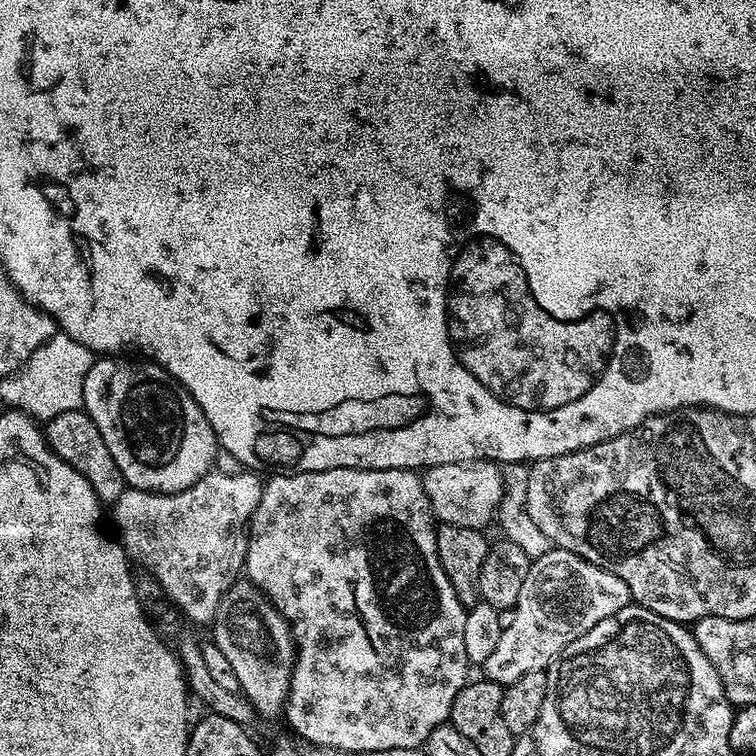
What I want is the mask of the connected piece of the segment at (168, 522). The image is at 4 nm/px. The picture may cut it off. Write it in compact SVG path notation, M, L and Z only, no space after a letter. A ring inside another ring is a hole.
M213 470L194 482L194 486L181 492L147 492L141 488L125 487L121 496L111 505L112 520L120 531L118 539L129 561L136 566L141 564L156 579L157 586L176 603L173 604L175 611L193 625L211 625L216 619L216 611L224 592L245 567L248 558L246 529L264 489L261 477L256 477L252 472L255 471L222 474Z

